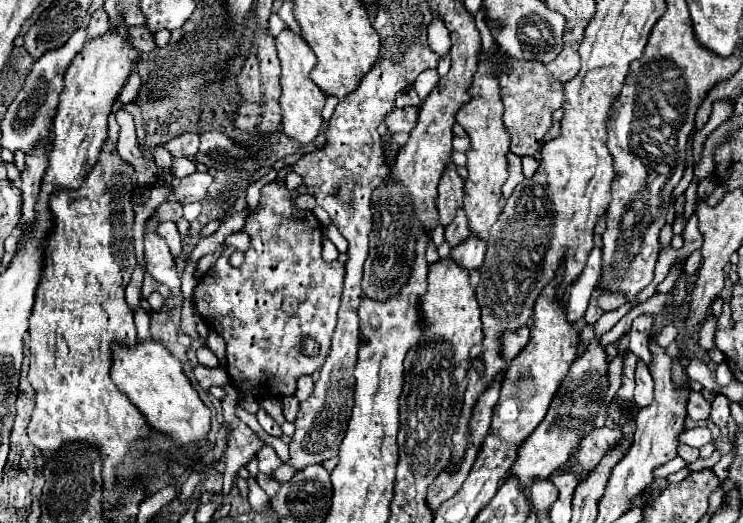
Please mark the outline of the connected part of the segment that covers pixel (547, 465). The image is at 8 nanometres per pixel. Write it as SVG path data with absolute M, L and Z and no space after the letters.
M589 325L583 327L581 341L587 343L587 353L571 363L571 369L563 379L561 389L557 391L557 397L547 411L547 417L525 439L525 443L521 443L519 455L509 469L511 477L519 477L517 481L521 489L527 489L537 479L547 479L561 463L567 461L573 443L593 431L593 419L607 391L607 361L605 361L605 349L599 345L593 327Z

